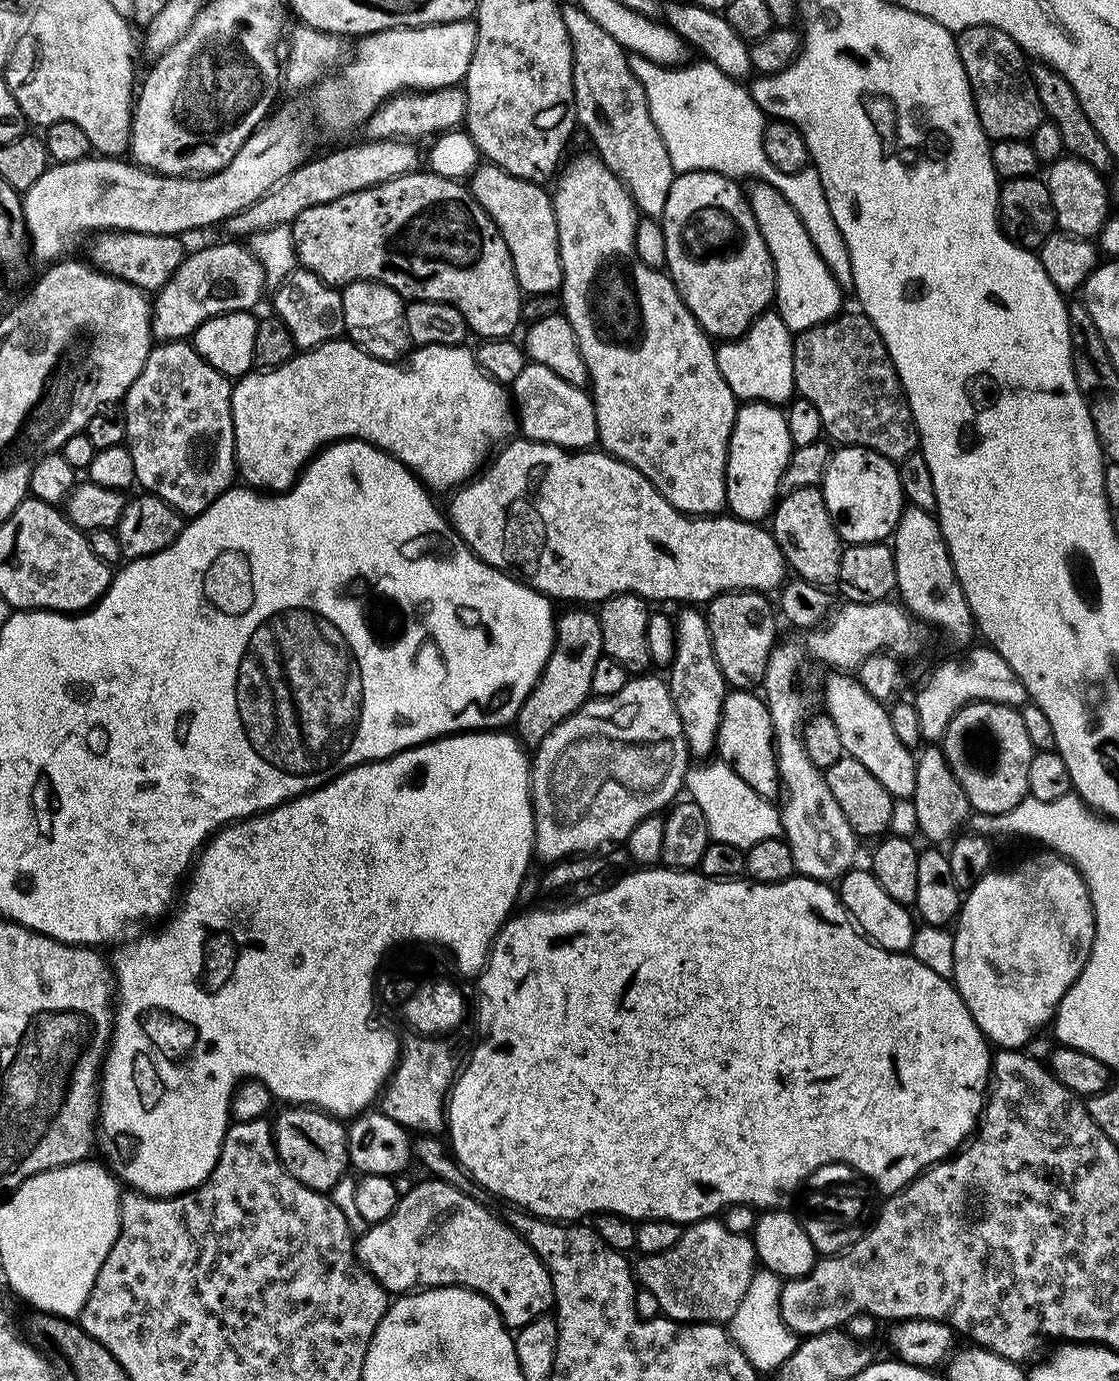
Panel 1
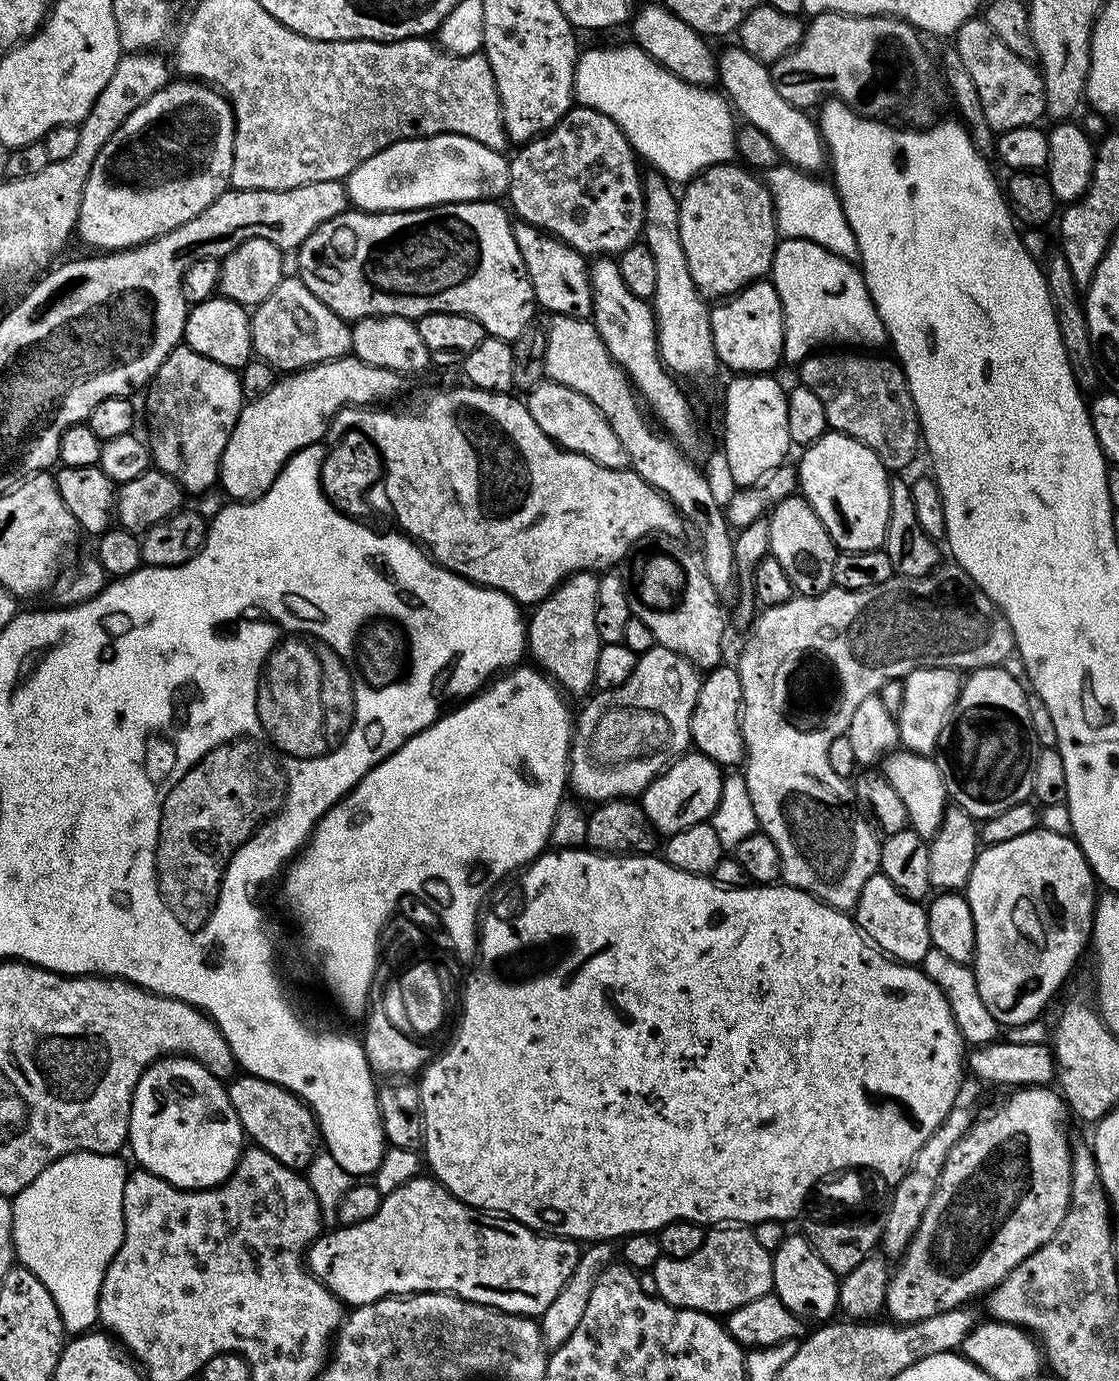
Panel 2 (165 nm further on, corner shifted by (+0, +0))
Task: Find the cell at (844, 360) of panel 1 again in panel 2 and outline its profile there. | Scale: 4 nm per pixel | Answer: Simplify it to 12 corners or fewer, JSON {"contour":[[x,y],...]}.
{"contour":[[820,350],[798,366],[826,422],[900,474],[920,419],[895,359]]}

